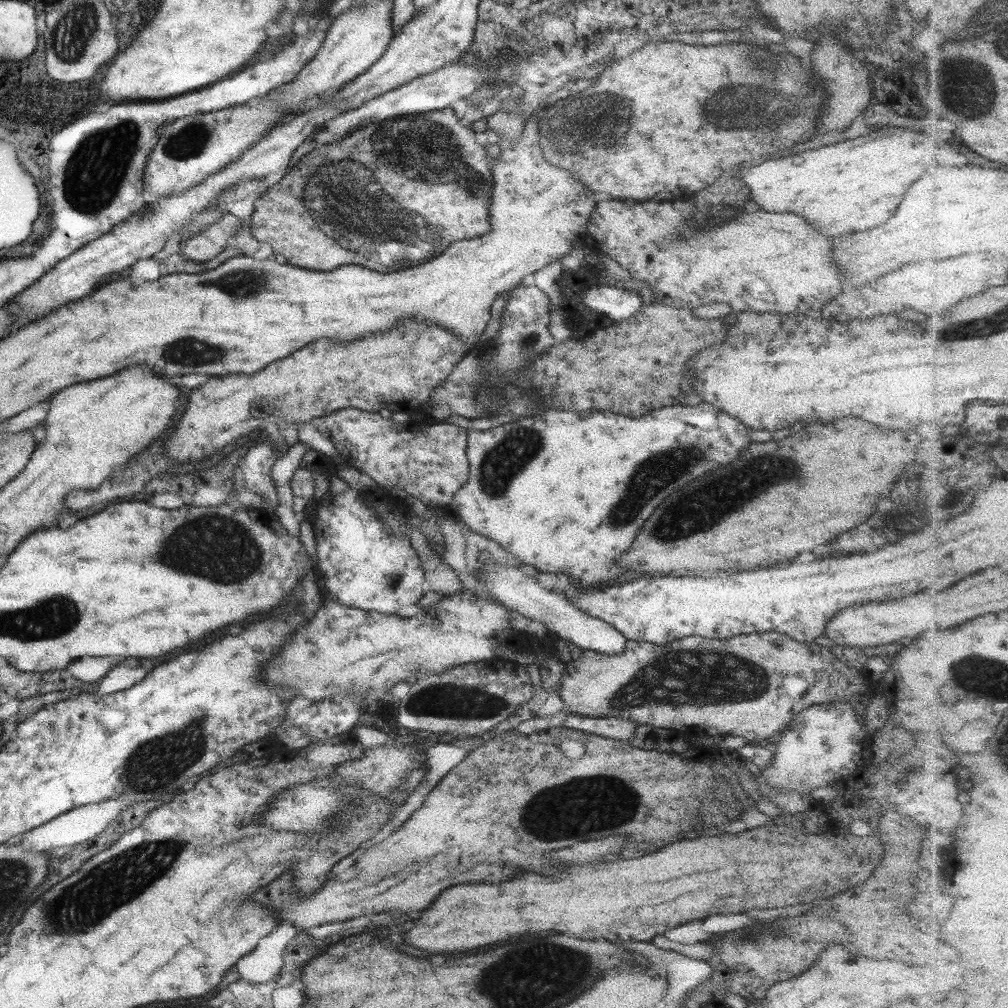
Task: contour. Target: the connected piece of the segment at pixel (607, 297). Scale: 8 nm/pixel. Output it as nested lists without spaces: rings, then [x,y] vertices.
[[[603,284],[588,288],[582,294],[582,303],[595,317],[625,321],[641,306],[641,297],[628,286],[616,288]]]

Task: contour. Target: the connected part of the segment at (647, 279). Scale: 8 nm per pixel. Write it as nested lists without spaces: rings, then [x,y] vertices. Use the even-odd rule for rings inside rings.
[[[603,200],[595,206],[589,222],[587,222],[586,240],[592,250],[602,255],[608,264],[612,267],[617,263],[623,270],[627,270],[631,280],[639,280],[645,286],[649,286],[653,290],[654,300],[658,300],[665,306],[673,306],[673,308],[697,308],[709,302],[723,302],[727,304],[733,312],[745,312],[753,310],[753,312],[779,312],[779,314],[787,314],[787,312],[807,312],[807,310],[821,310],[825,304],[829,304],[829,300],[833,300],[839,292],[841,292],[841,276],[839,270],[835,268],[835,264],[831,264],[829,258],[829,248],[827,248],[827,238],[819,236],[809,224],[803,222],[803,218],[793,216],[793,214],[769,214],[769,212],[749,212],[749,214],[741,214],[731,218],[725,224],[717,224],[711,226],[709,232],[701,230],[701,228],[691,228],[687,218],[695,212],[693,204],[689,202],[633,202],[633,200]]]

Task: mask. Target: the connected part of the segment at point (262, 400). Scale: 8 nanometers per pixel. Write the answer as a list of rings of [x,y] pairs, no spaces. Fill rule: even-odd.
[[[405,320],[405,324],[399,324],[399,326],[395,326],[393,330],[389,330],[389,334],[387,332],[383,332],[383,334],[375,334],[375,336],[365,336],[365,338],[361,338],[361,340],[355,340],[355,342],[349,342],[349,344],[331,344],[331,342],[327,342],[327,340],[317,340],[317,342],[311,342],[311,344],[307,344],[307,346],[303,346],[301,350],[297,350],[297,352],[293,352],[291,356],[287,356],[287,358],[283,358],[283,360],[277,360],[277,362],[273,362],[273,364],[267,364],[263,370],[259,370],[259,372],[255,372],[253,376],[217,376],[211,377],[207,379],[207,381],[199,387],[191,390],[188,398],[189,398],[189,406],[187,406],[187,410],[185,410],[185,414],[182,414],[183,418],[179,420],[179,426],[177,426],[177,430],[175,430],[175,434],[171,436],[171,440],[165,444],[165,454],[167,456],[171,456],[173,460],[177,460],[177,462],[199,462],[203,460],[203,458],[208,459],[211,454],[216,452],[217,450],[221,450],[223,446],[233,442],[238,436],[242,436],[244,434],[250,432],[261,431],[263,432],[264,423],[268,421],[272,424],[280,424],[284,423],[310,423],[312,419],[328,416],[331,412],[335,412],[337,410],[350,407],[357,408],[358,410],[365,412],[378,412],[381,409],[387,409],[388,411],[403,411],[409,413],[410,411],[415,411],[421,405],[427,403],[429,401],[429,397],[431,397],[431,393],[435,391],[435,388],[439,387],[440,384],[444,383],[444,379],[447,378],[447,375],[452,371],[454,364],[461,360],[461,357],[469,350],[475,348],[468,348],[466,344],[463,344],[456,336],[453,336],[450,332],[443,330],[440,326],[435,326],[435,324],[431,324],[427,322],[427,324],[423,324],[421,320]],[[403,326],[405,326],[405,330],[407,328],[411,328],[413,332],[417,332],[417,340],[415,342],[411,342],[409,346],[405,346],[405,352],[403,352],[403,340],[401,340],[401,334],[403,334]],[[262,407],[267,407],[266,412],[260,412]]]

